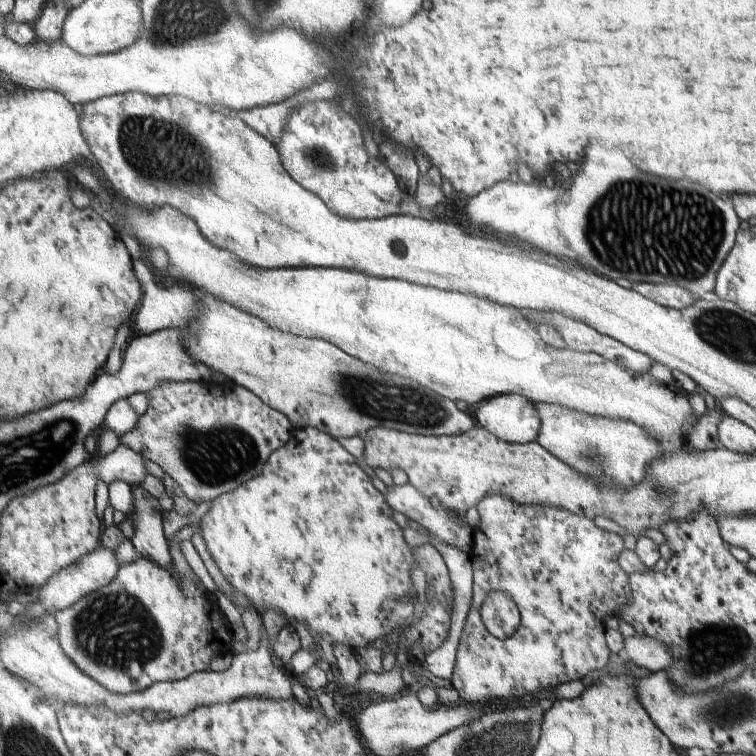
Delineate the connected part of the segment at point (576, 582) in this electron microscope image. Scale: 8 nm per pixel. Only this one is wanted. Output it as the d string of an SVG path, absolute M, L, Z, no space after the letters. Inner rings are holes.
M488 494L477 505L480 526L473 532L473 548L469 553L473 576L473 596L464 629L456 650L452 687L466 703L488 704L495 698L500 702L543 689L553 691L559 685L582 680L590 672L602 673L608 664L610 650L604 640L604 618L618 615L630 602L628 575L618 566L618 556L626 549L624 538L616 532L598 528L591 519L571 514L562 508L519 504L504 494ZM488 592L508 594L521 615L515 634L499 640L482 628L480 600Z

